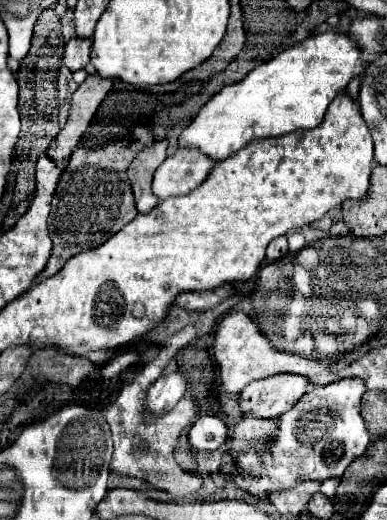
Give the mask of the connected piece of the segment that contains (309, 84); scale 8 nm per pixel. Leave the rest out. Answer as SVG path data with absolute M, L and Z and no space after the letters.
M321 33L315 37L307 37L305 41L285 49L279 53L275 59L261 61L251 73L247 73L245 79L239 83L225 85L219 93L215 93L193 117L193 121L183 127L177 149L199 149L203 155L207 155L211 161L223 161L231 157L235 151L245 147L251 139L261 139L261 137L271 137L271 135L283 135L295 129L311 129L317 127L329 103L333 97L347 87L351 77L361 75L365 67L365 59L361 57L359 47L343 33Z

